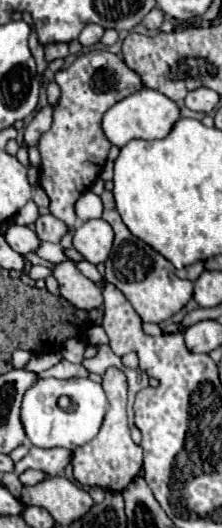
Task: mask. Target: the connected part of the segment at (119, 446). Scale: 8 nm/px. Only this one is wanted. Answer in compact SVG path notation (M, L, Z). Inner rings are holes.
M111 367L103 375L101 385L103 385L107 399L109 399L109 411L103 419L101 431L97 433L97 437L73 451L73 477L81 485L101 487L103 491L123 491L131 483L131 479L135 479L141 473L143 449L137 443L133 443L131 433L129 433L129 425L127 425L127 415L125 415L127 377L125 377L125 373L117 367Z

